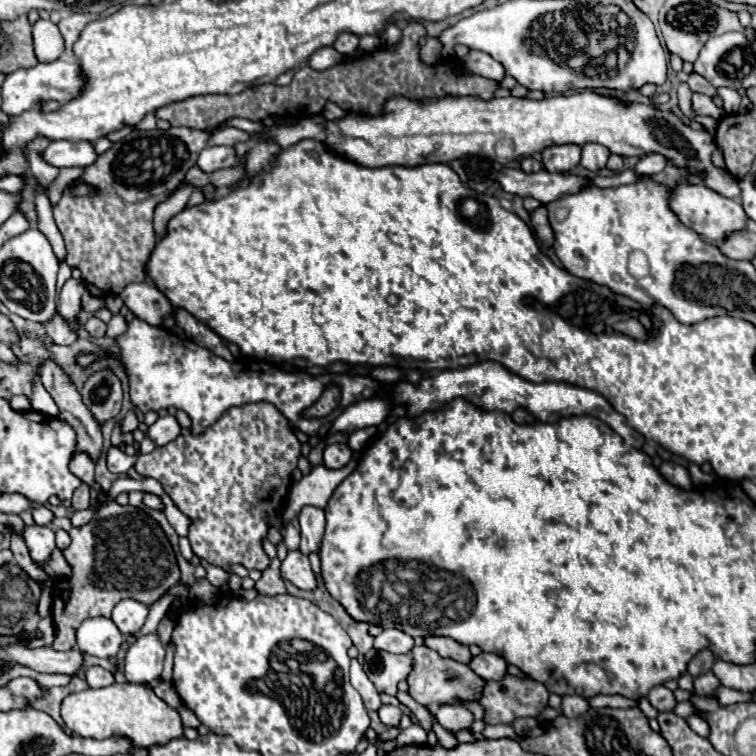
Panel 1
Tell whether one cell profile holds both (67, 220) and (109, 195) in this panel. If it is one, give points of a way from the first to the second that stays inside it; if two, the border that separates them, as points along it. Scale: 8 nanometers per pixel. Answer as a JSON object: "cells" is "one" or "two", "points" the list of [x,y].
{"cells":"one","points":[[63,204],[72,204],[95,213],[99,207]]}

